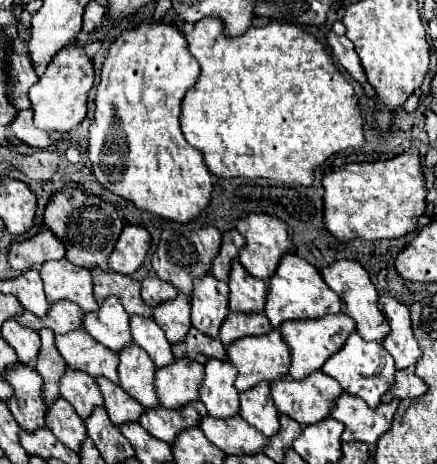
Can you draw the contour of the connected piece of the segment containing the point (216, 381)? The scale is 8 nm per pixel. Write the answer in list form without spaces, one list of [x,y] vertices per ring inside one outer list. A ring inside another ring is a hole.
[[[209,359],[205,365],[205,381],[201,385],[201,401],[211,417],[229,419],[239,415],[239,391],[235,389],[237,369],[231,363]]]

